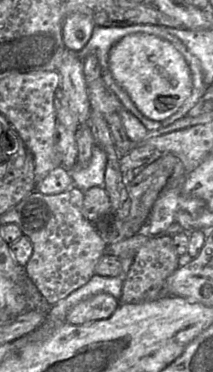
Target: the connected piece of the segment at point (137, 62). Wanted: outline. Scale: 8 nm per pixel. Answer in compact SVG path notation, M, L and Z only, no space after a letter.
M147 33L124 36L110 50L109 71L147 118L163 121L175 114L191 95L192 76L179 51L167 40Z

